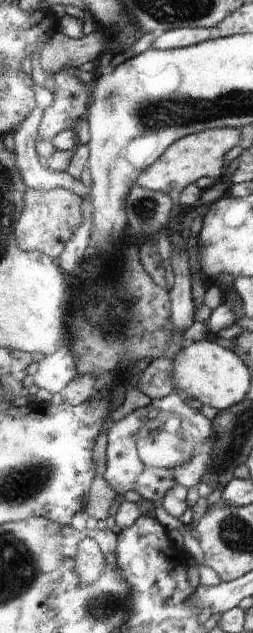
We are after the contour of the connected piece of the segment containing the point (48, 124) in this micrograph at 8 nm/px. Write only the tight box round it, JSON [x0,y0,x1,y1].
[36,68,89,140]

